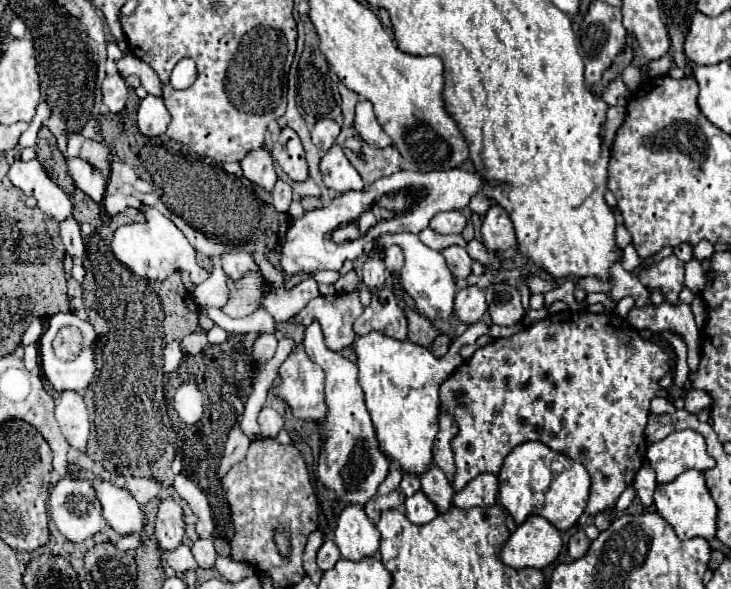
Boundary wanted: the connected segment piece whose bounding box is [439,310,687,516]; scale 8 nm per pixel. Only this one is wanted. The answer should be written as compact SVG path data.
M565 310L529 324L509 338L495 338L465 360L439 390L441 406L445 406L459 424L459 434L451 444L455 454L455 476L451 484L455 492L461 492L479 474L489 472L499 476L505 456L515 446L537 440L555 452L583 462L591 476L587 514L595 516L607 508L615 508L619 496L633 484L645 460L645 426L651 400L655 396L677 400L687 394L687 390L679 388L675 382L671 382L667 390L661 388L659 380L667 376L673 366L675 352L663 336L647 340L615 312L593 314L589 310Z

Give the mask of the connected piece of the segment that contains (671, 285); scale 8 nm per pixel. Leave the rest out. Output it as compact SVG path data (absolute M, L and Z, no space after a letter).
M669 256L665 260L661 260L659 264L653 264L651 268L643 270L639 274L639 280L649 290L663 292L667 296L667 302L677 304L679 292L683 288L683 272L685 272L683 266L685 264L677 256Z

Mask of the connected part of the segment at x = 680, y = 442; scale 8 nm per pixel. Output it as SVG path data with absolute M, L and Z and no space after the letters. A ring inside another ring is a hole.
M695 430L671 432L659 442L649 442L647 460L657 472L659 484L667 484L691 468L703 472L715 464L705 450L705 438Z

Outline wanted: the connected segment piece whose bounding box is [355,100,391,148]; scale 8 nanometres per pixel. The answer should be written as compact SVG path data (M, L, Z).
M363 100L357 104L357 116L355 116L355 128L361 134L365 142L369 142L373 148L385 148L391 144L391 138L383 132L383 128L377 122L377 116L373 112L373 104Z

